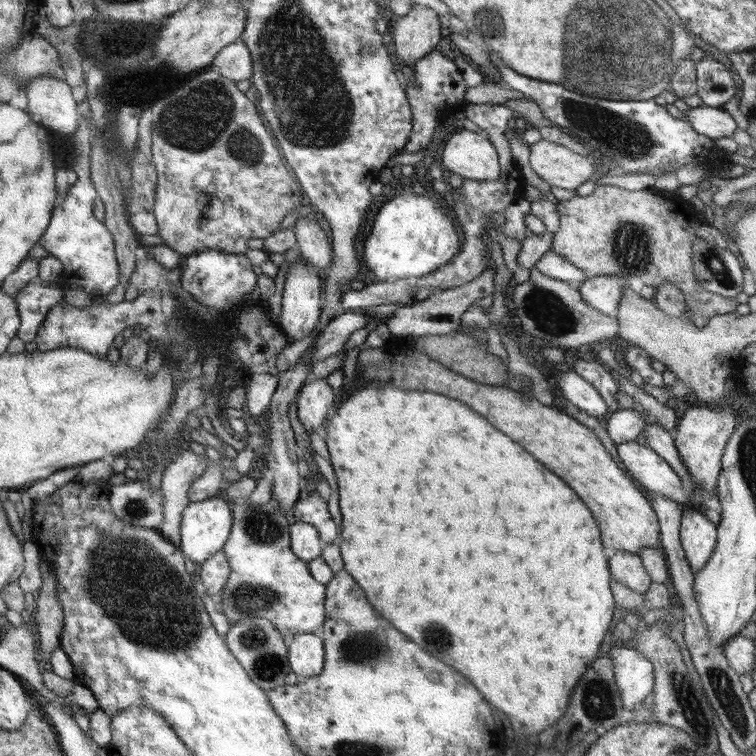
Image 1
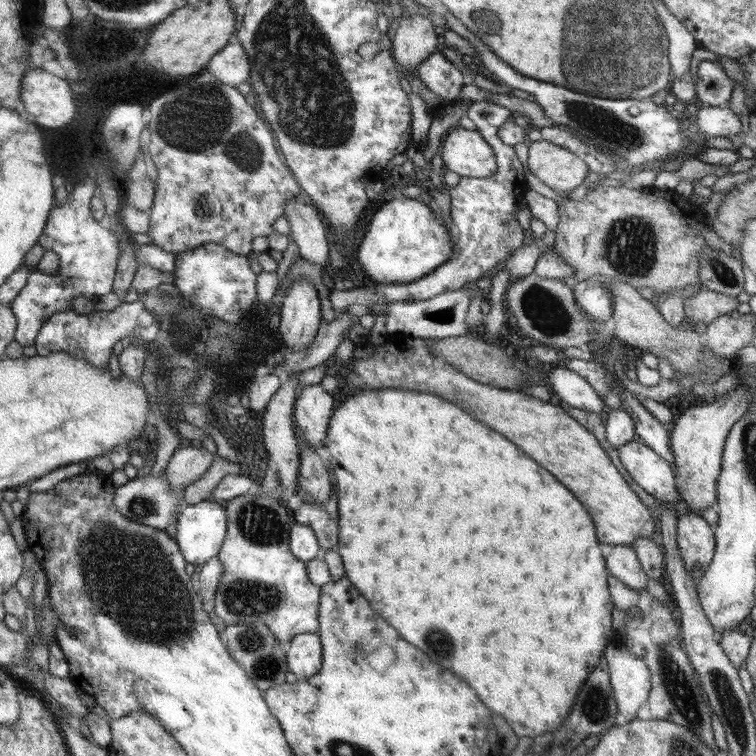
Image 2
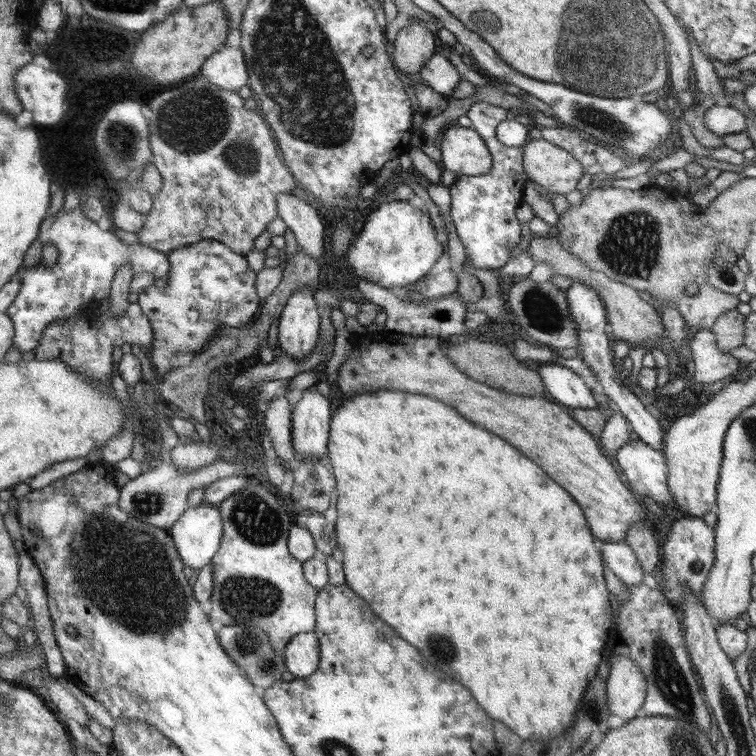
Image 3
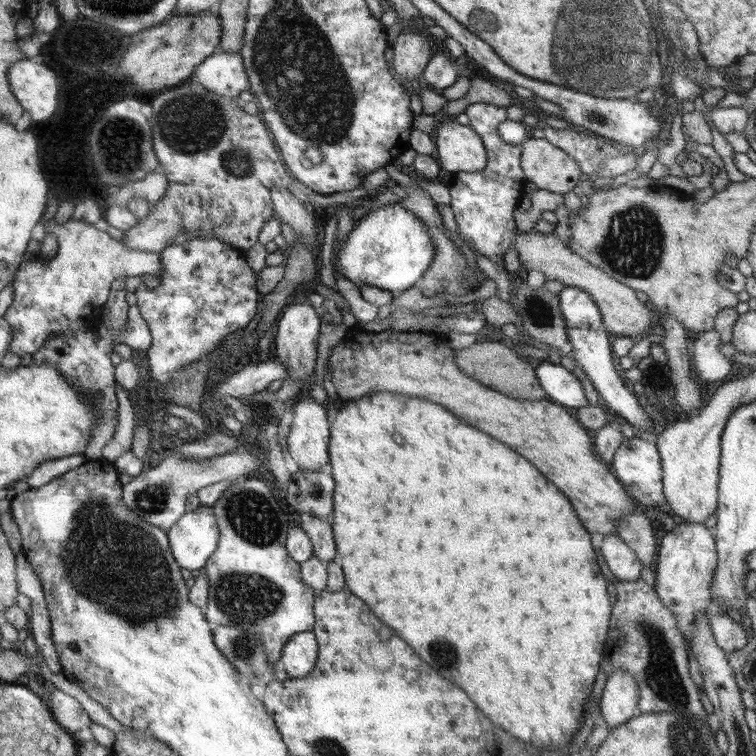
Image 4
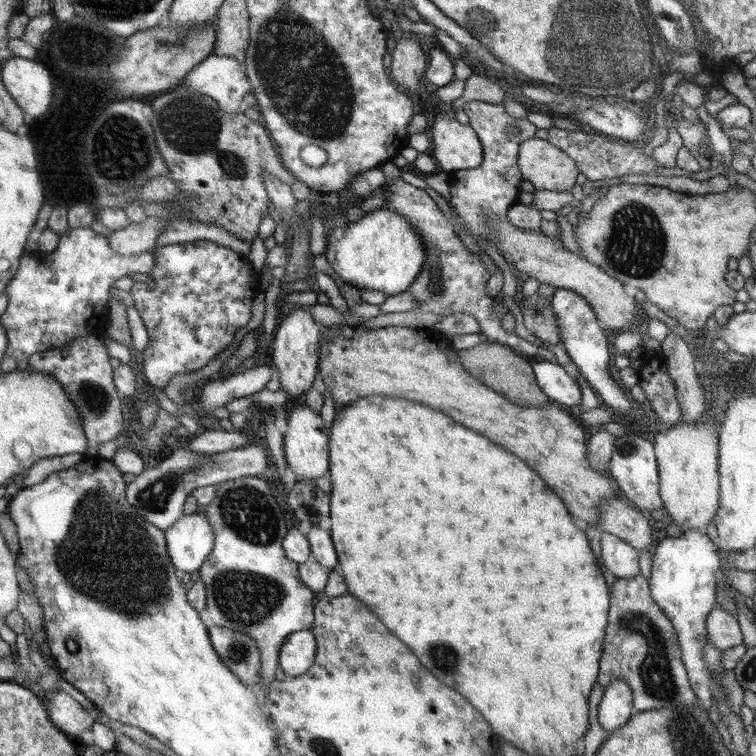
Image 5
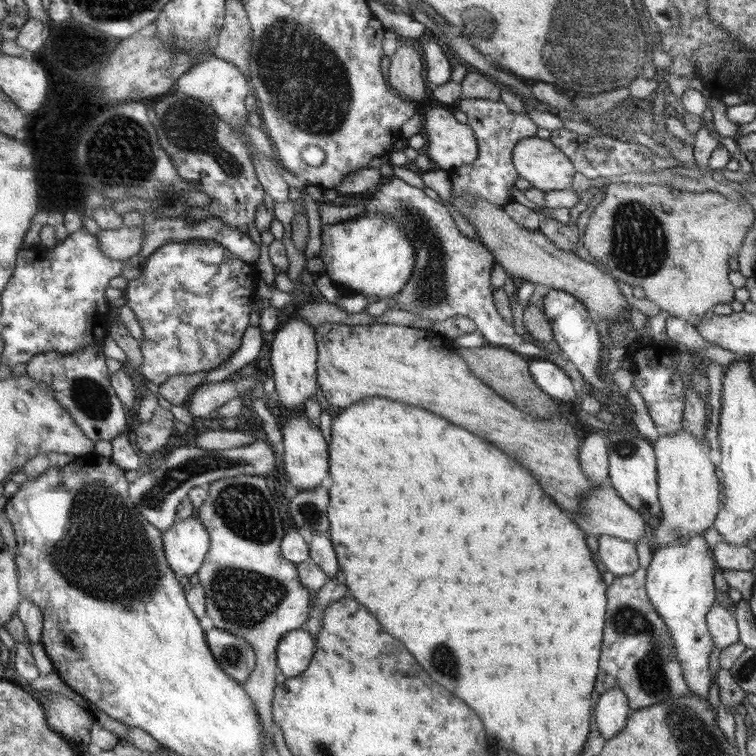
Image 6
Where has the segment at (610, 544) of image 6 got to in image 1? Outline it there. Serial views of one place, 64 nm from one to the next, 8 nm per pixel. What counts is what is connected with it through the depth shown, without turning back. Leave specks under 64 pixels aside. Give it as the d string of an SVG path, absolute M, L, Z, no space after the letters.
M619 550L609 558L610 570L614 580L625 584L628 588L644 594L648 592L653 581L641 563L641 558L630 551Z

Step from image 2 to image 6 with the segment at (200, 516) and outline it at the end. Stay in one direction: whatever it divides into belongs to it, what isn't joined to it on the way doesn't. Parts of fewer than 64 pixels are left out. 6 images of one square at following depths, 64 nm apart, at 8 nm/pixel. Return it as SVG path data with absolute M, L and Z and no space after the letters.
M196 514L179 520L165 530L164 549L169 567L179 576L191 577L201 569L209 552L210 537Z

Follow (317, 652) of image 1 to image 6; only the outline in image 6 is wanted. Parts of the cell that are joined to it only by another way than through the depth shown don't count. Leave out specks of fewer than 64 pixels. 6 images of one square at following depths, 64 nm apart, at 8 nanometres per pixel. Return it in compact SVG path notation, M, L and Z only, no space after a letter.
M303 629L288 632L277 647L277 666L286 678L295 678L305 673L313 661L316 640Z

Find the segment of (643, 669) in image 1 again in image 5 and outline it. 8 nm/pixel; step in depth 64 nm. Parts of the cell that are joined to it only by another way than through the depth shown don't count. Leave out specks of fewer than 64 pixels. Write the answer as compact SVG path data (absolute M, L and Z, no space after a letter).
M616 679L603 690L598 720L607 734L624 726L638 710L633 705L633 690L624 679Z

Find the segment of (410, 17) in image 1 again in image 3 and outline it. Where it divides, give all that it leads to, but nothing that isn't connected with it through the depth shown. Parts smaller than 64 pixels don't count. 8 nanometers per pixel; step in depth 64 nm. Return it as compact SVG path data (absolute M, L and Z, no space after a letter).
M410 21L404 28L401 28L396 35L394 45L394 66L401 70L404 76L417 78L418 73L423 66L430 60L430 57L436 52L436 36L427 27L419 23Z

